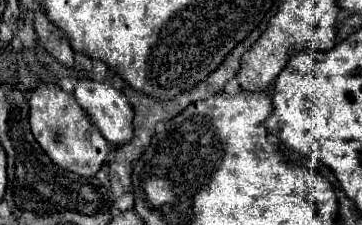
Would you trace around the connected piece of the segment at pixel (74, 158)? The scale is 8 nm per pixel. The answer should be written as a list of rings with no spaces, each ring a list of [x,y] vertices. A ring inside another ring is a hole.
[[[40,85],[30,93],[30,127],[34,139],[58,167],[82,177],[94,177],[108,157],[108,143],[90,123],[76,99],[56,85]]]

